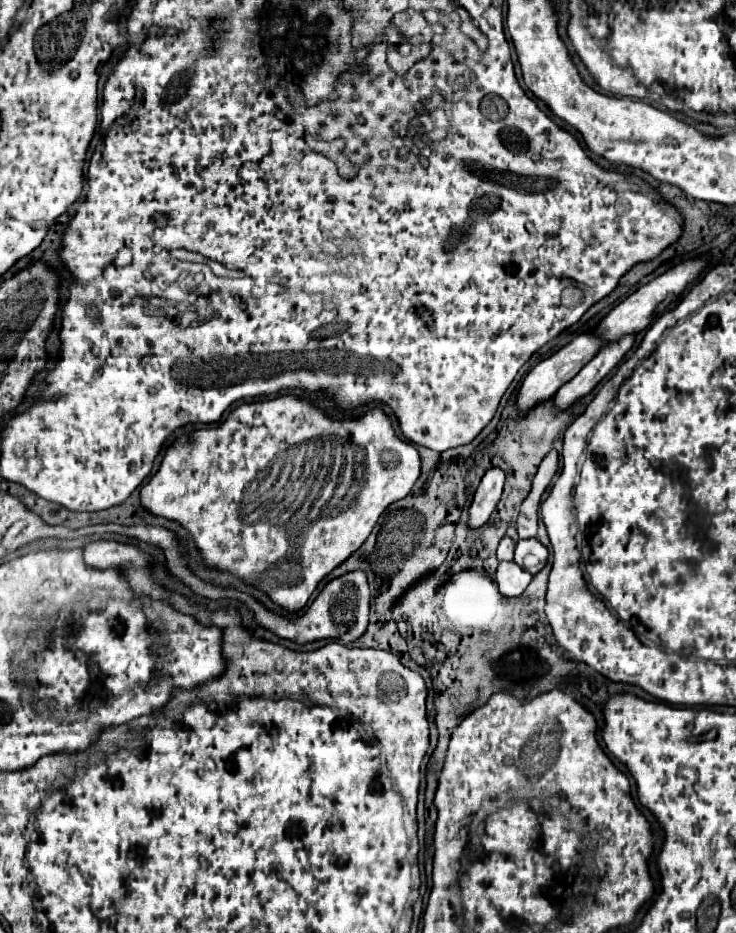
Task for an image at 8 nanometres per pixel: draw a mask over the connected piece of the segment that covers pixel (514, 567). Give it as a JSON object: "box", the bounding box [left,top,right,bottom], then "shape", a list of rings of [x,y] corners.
{"box":[496,562,532,598],"shape":[[[500,562],[496,572],[496,582],[504,596],[508,598],[520,596],[528,588],[530,580],[532,580],[532,574],[520,568],[516,562]]]}

